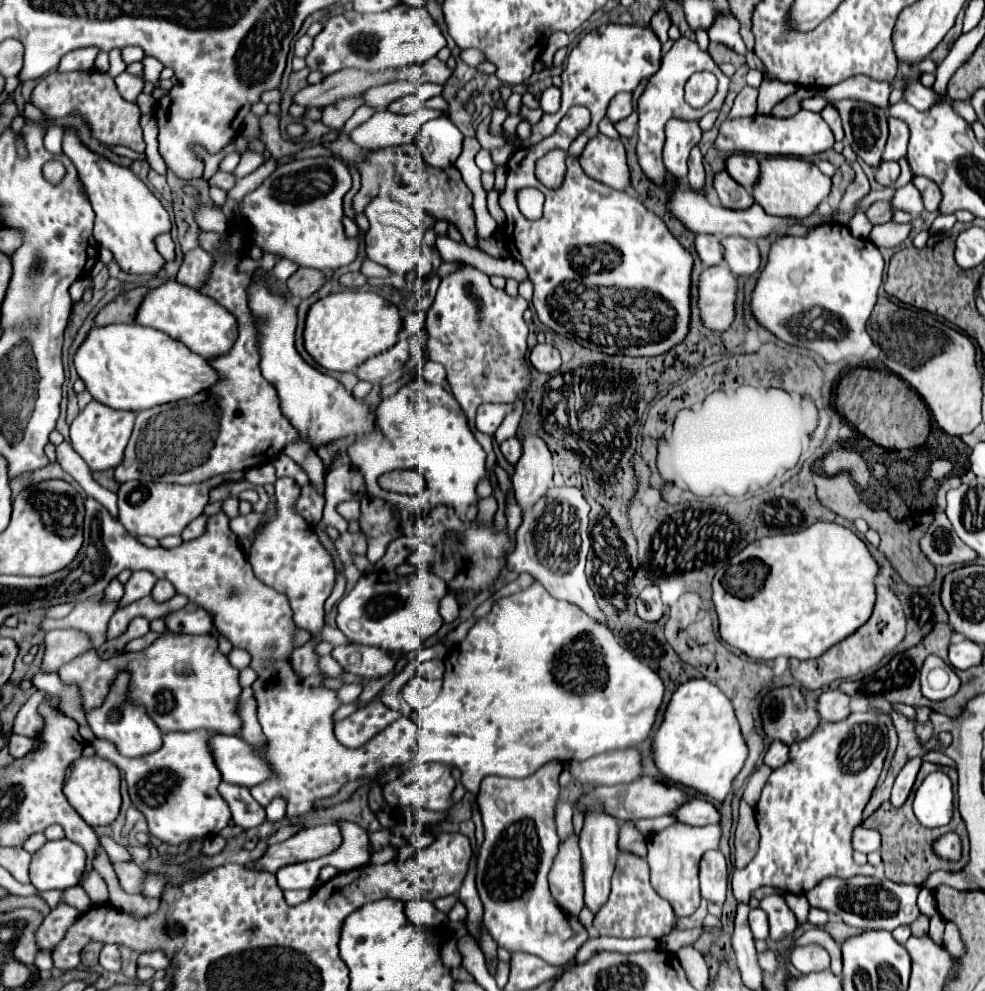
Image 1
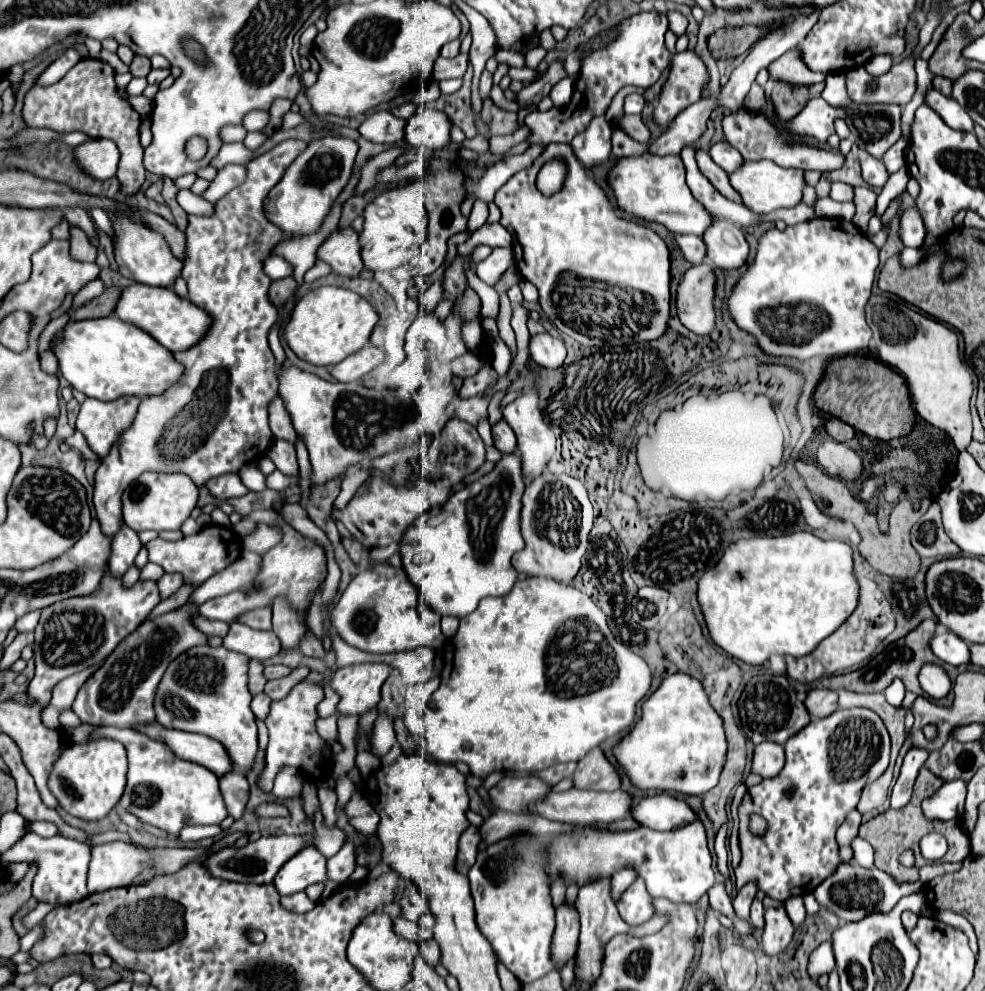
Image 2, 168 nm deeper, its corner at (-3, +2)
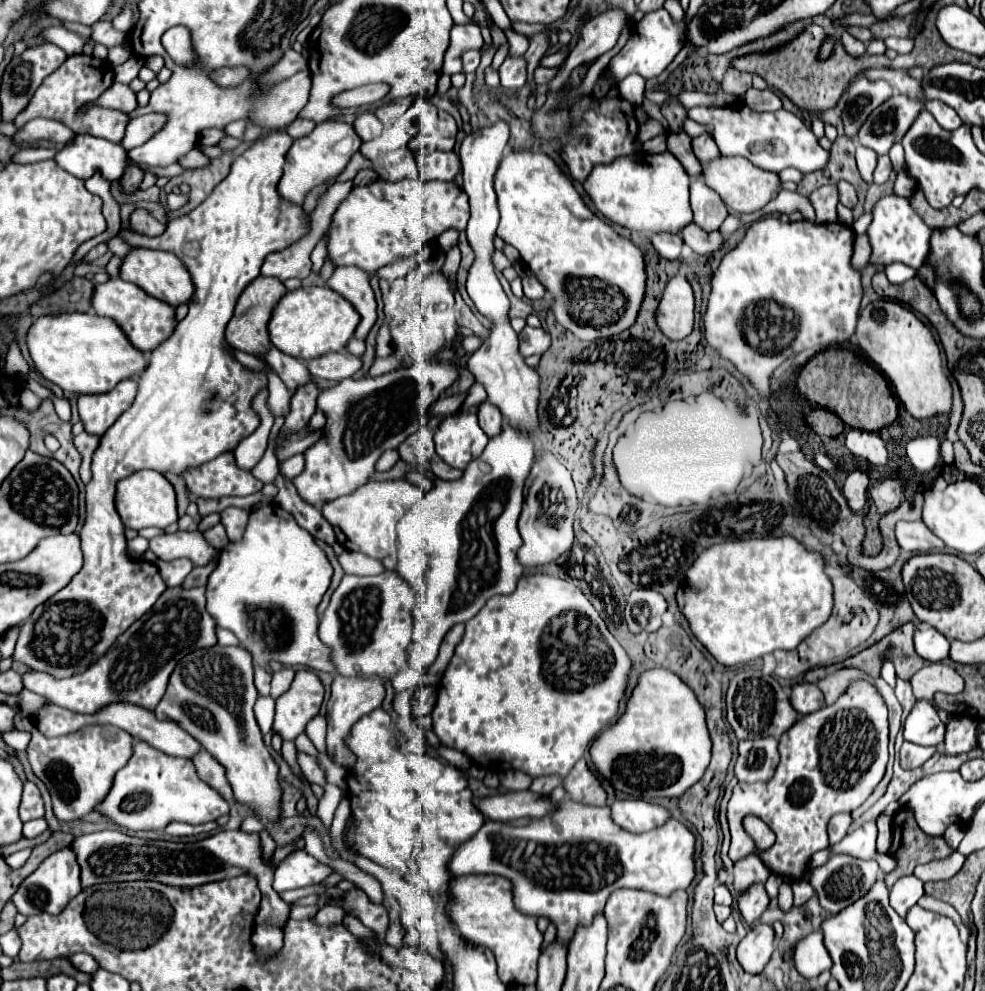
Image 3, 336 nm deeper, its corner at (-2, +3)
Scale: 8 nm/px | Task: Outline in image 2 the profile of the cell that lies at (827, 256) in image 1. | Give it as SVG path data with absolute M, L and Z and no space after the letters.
M814 218L786 230L770 228L758 238L754 260L738 278L728 298L728 312L734 324L756 338L758 348L772 358L808 360L812 356L838 358L864 350L872 332L864 318L864 306L872 294L878 268L878 248L842 218Z

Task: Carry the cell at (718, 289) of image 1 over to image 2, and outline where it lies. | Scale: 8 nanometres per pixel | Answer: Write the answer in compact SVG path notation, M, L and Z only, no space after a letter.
M692 266L684 272L678 292L676 292L676 310L680 322L694 334L706 336L714 328L714 272L712 266Z

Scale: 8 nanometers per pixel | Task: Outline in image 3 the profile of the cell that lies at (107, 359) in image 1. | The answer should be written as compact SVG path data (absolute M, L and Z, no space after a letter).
M95 313L39 317L29 329L27 345L35 369L63 391L77 395L111 391L119 381L133 379L147 367L145 353L129 341L119 323Z

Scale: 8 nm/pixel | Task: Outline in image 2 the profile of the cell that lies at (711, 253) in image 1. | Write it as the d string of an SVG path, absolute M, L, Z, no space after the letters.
M674 236L674 242L680 246L682 256L692 264L698 264L706 254L702 238L698 236Z

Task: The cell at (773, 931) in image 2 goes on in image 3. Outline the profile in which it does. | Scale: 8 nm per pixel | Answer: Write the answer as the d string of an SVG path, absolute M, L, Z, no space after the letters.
M755 925L737 947L737 959L749 973L761 973L775 951L775 931L771 925Z

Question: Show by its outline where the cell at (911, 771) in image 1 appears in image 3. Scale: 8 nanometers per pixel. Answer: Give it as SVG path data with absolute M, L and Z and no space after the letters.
M905 741L901 745L901 767L903 769L915 769L921 767L937 749L935 747L923 747L923 745L915 745Z

